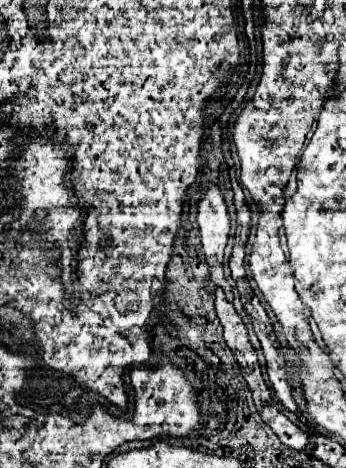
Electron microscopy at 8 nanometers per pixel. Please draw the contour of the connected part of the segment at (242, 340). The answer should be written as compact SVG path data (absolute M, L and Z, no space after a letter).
M216 289L216 313L218 313L218 319L224 327L224 341L228 345L234 345L232 351L236 351L236 355L242 355L242 357L246 353L256 353L248 341L246 325L242 323L240 315L236 313L234 305L226 299L222 289Z

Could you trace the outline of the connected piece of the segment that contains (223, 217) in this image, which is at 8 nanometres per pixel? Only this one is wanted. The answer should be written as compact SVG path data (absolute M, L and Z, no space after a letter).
M210 185L202 201L198 203L198 225L206 263L210 267L222 267L224 249L230 233L230 219L224 197L216 185Z

